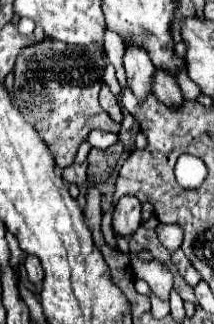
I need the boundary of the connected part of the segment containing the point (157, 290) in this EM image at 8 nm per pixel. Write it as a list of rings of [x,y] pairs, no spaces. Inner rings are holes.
[[[137,257],[131,259],[133,271],[137,277],[145,279],[153,291],[153,295],[157,295],[163,301],[169,301],[169,293],[173,289],[173,275],[167,271],[165,265],[161,265],[159,261],[139,261]]]

